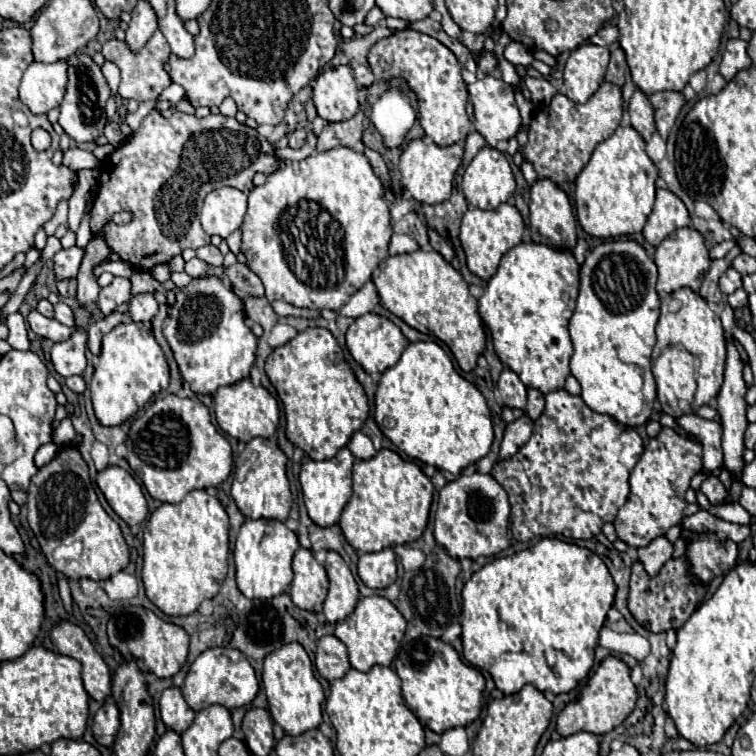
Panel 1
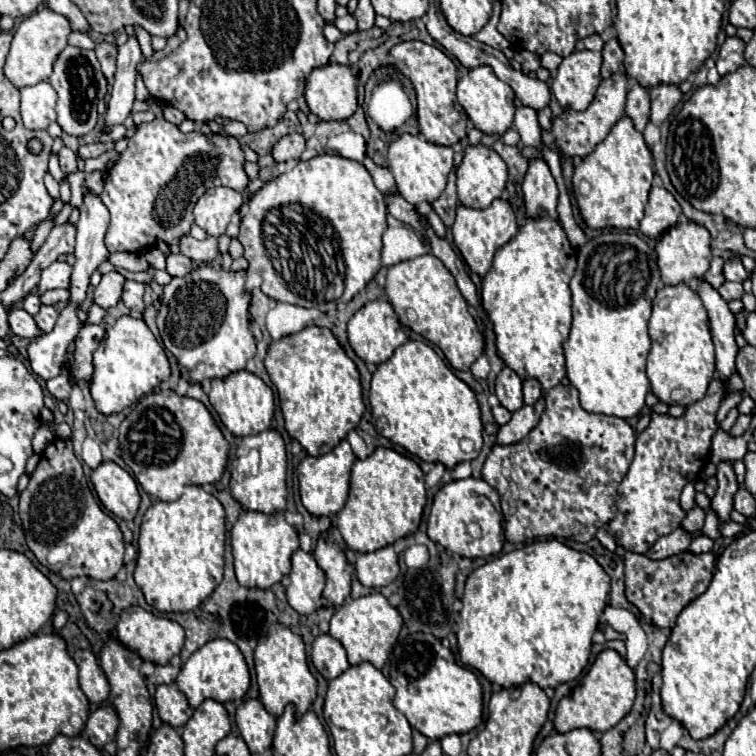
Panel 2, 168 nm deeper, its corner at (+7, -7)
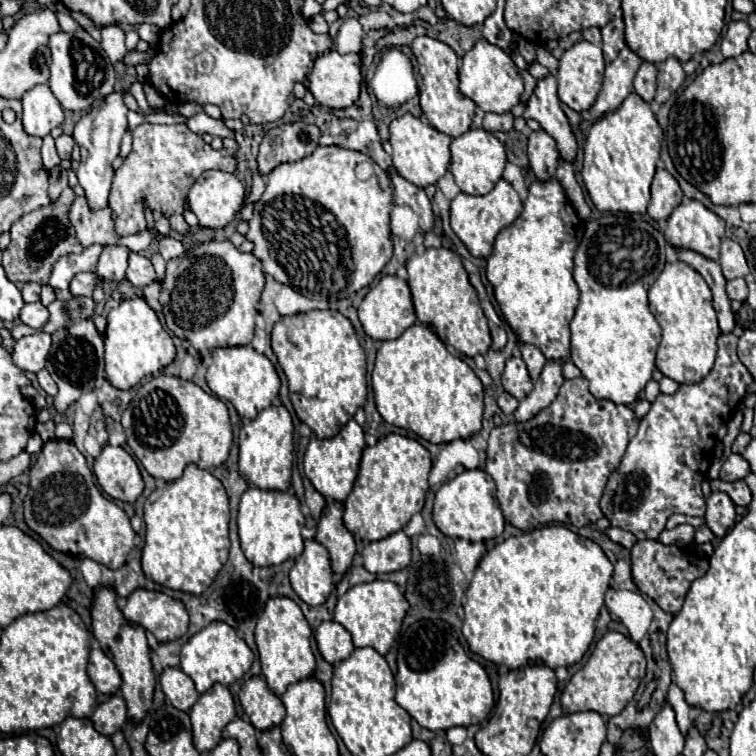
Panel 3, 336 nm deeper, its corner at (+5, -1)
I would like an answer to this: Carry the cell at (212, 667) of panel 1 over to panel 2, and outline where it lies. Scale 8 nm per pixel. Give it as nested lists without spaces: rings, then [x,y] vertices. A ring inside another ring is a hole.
[[[210,640],[202,648],[198,648],[182,666],[176,678],[178,690],[186,696],[192,708],[198,708],[204,700],[216,700],[220,704],[242,700],[250,690],[250,674],[236,644],[228,640]]]

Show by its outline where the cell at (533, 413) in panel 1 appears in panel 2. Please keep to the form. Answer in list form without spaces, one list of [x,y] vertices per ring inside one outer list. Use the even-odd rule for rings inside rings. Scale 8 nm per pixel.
[[[526,380],[522,386],[522,392],[524,392],[524,404],[534,406],[536,400],[542,396],[542,386],[536,380]]]

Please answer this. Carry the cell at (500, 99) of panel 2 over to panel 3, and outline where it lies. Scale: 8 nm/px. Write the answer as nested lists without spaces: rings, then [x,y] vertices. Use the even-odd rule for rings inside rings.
[[[480,38],[462,58],[460,92],[474,100],[484,112],[502,114],[504,110],[512,110],[520,102],[520,96],[524,92],[524,80],[518,72],[518,66],[502,48]]]

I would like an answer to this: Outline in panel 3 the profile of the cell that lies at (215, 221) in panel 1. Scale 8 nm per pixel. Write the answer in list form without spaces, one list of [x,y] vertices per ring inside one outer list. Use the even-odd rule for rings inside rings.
[[[206,170],[190,188],[188,202],[200,226],[220,230],[242,210],[244,184],[232,172]]]

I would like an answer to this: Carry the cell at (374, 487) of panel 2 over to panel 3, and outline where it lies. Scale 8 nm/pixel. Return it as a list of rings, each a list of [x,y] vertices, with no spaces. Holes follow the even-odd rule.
[[[388,434],[374,446],[366,446],[356,484],[350,496],[344,500],[346,528],[366,542],[374,542],[402,530],[424,506],[430,468],[430,452],[418,440]]]

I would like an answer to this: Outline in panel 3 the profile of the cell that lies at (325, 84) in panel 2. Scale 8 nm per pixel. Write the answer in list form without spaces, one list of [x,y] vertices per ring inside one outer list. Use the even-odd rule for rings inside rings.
[[[330,50],[316,58],[308,74],[308,90],[320,106],[338,110],[358,100],[362,84],[360,54],[340,54]]]

